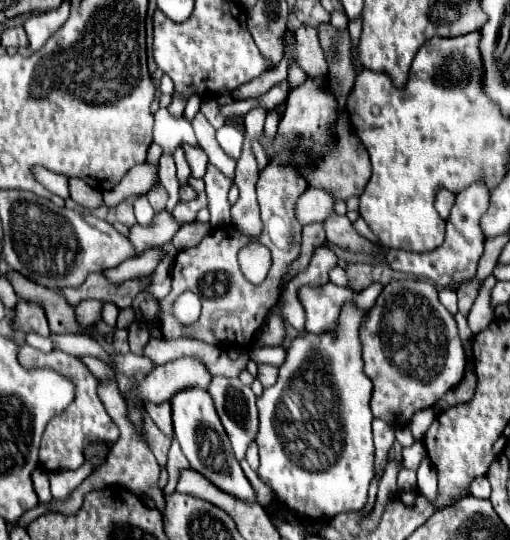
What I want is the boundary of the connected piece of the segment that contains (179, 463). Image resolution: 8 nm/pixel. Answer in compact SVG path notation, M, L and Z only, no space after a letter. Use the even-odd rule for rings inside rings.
M173 439L170 452L168 452L168 464L166 464L166 468L168 468L168 474L170 474L170 478L168 478L168 484L166 484L166 488L162 490L166 496L170 496L174 490L176 490L176 482L178 482L178 474L180 474L180 470L182 468L188 468L188 460L186 460L186 456L182 454L181 447L176 439Z

